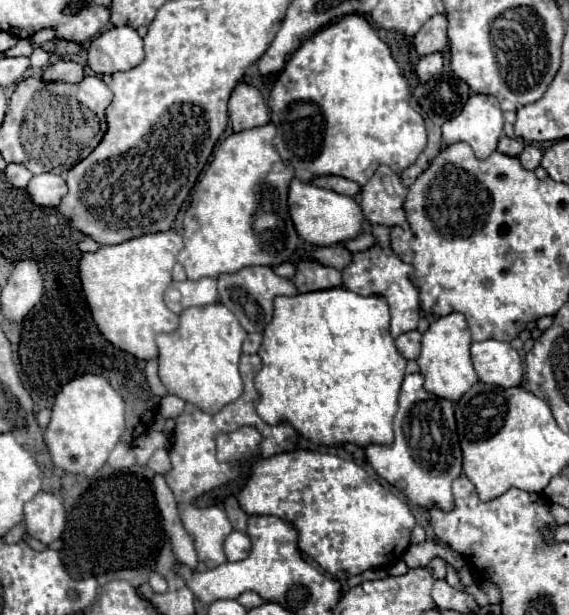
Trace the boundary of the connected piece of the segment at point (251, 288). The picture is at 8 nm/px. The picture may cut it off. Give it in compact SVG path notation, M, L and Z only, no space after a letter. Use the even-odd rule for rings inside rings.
M265 265L243 267L235 273L223 273L223 275L217 277L217 289L219 289L221 303L235 313L235 317L239 319L239 323L243 325L243 329L247 333L263 331L265 325L271 321L273 297L277 297L277 295L295 295L297 293L295 285L291 285L289 279L283 279L283 277L275 275L273 269L265 267ZM241 309L243 309L243 315L245 315L247 321L241 321Z

